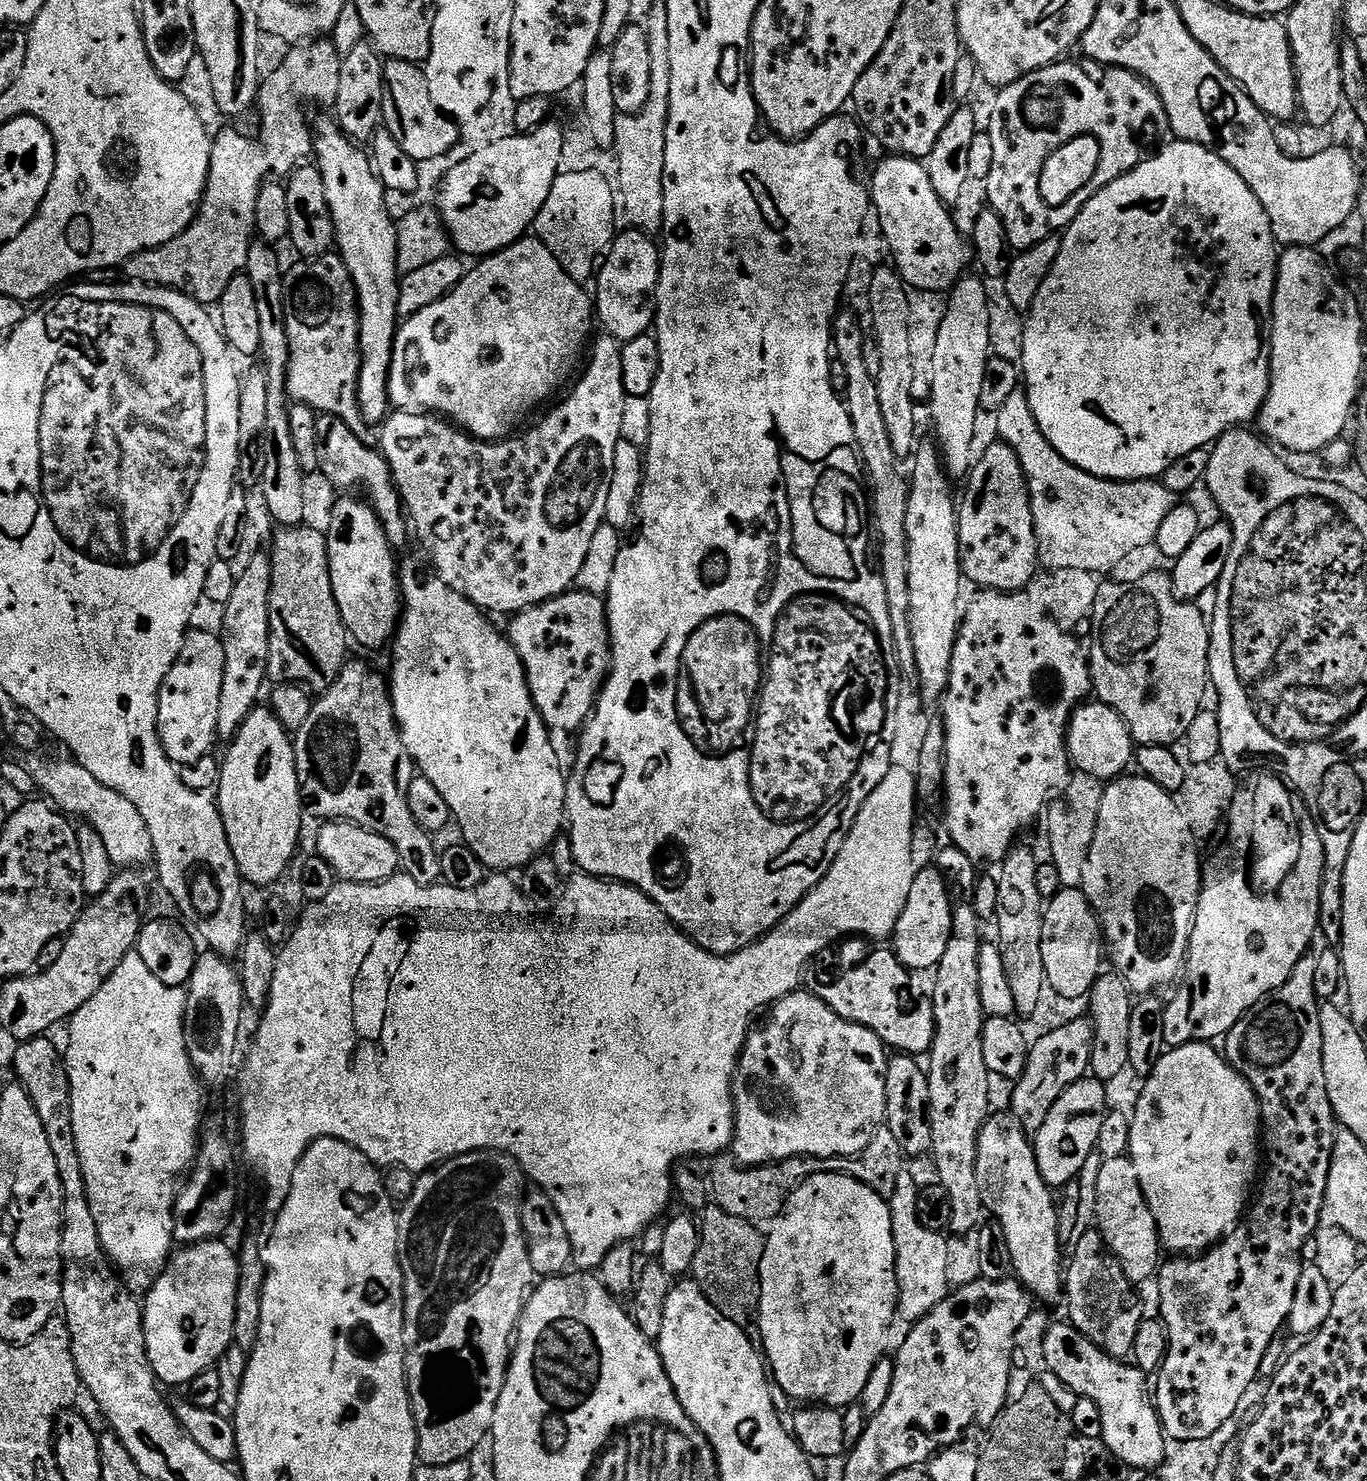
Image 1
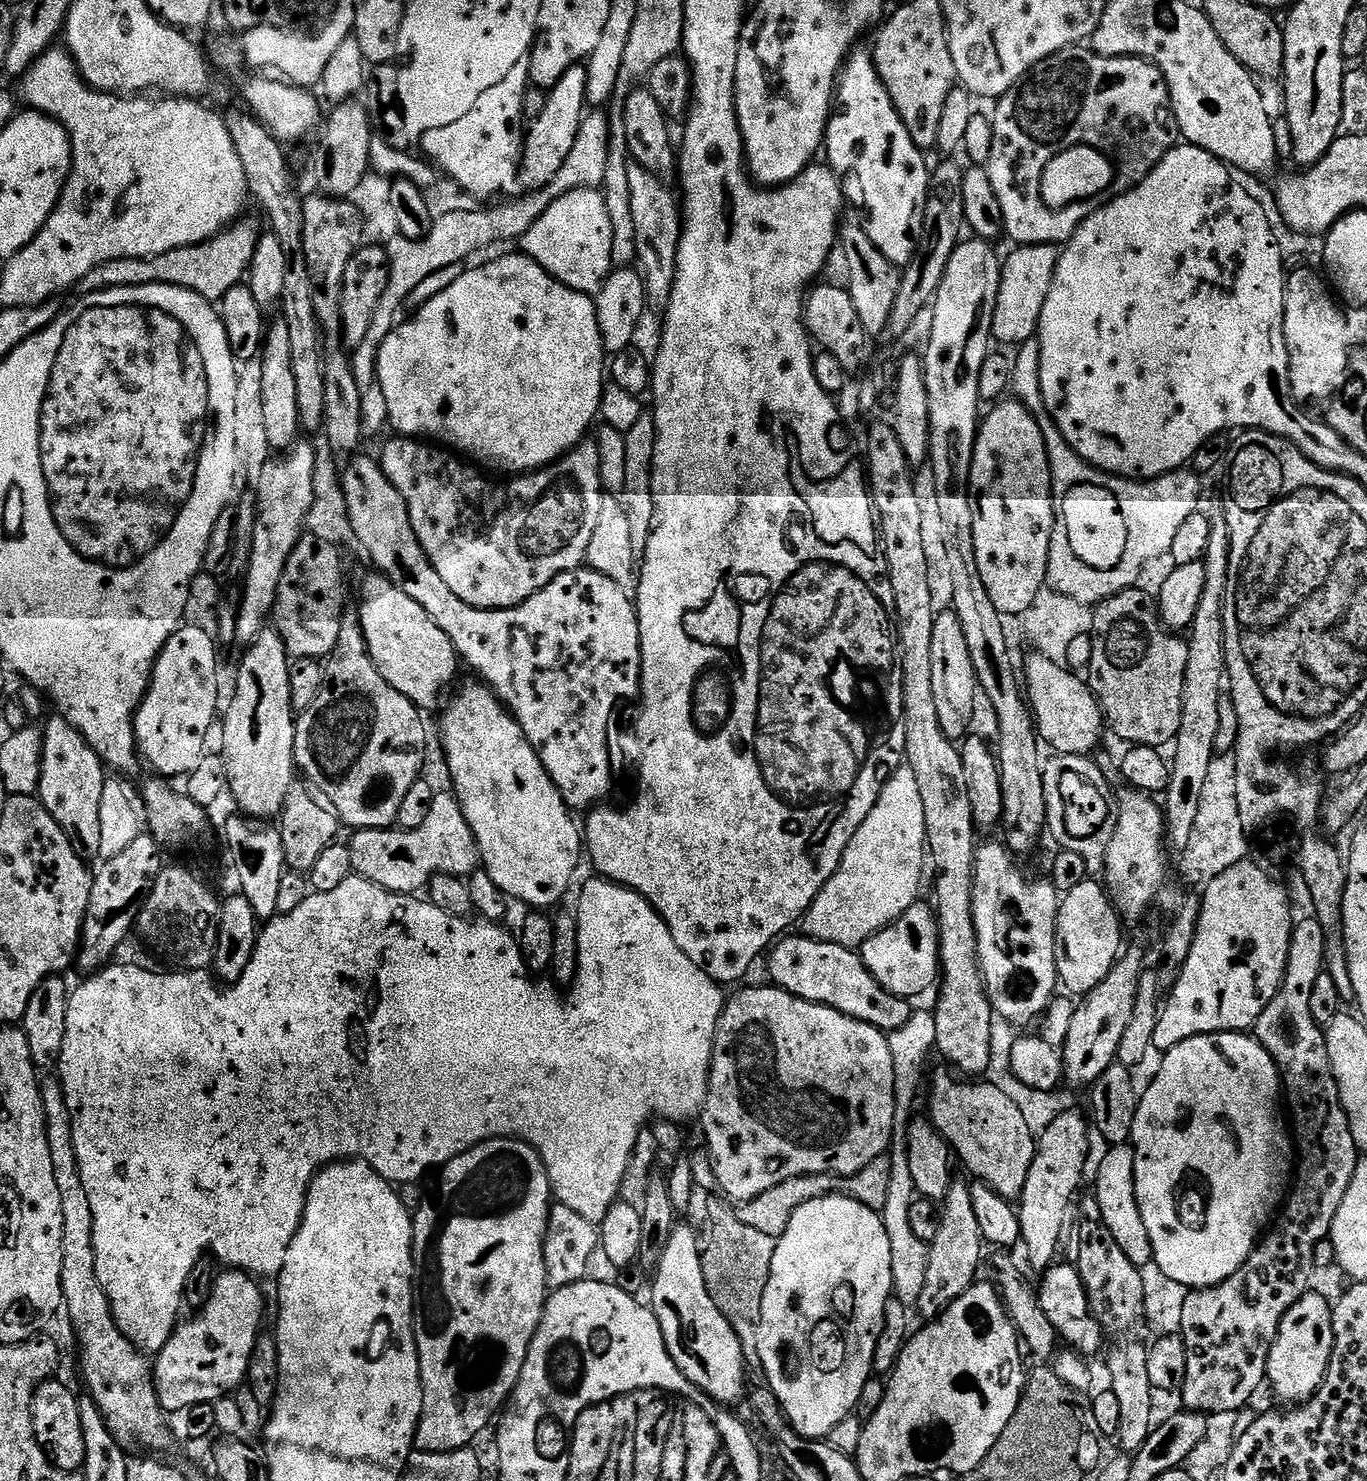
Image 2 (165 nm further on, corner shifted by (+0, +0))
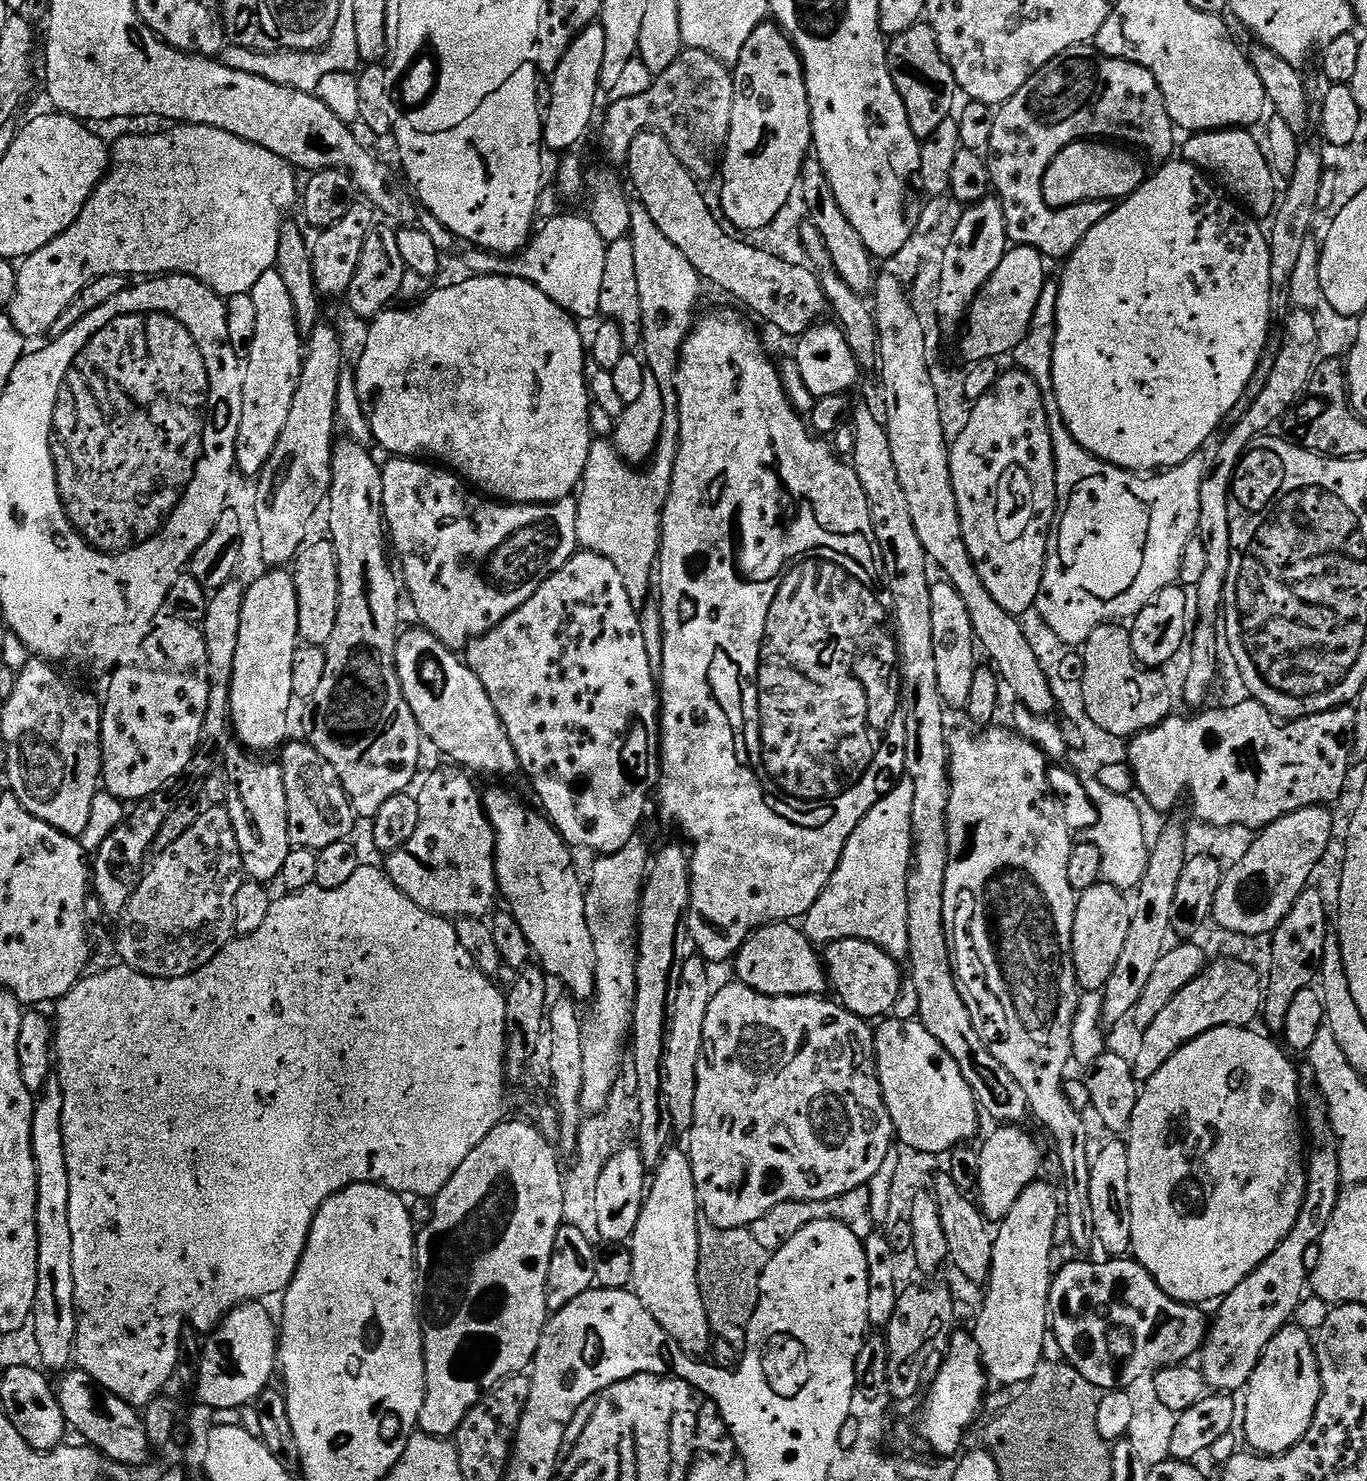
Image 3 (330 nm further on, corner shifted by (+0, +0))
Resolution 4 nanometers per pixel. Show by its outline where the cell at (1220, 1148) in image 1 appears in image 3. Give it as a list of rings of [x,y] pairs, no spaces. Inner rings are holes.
[[[1231,1024],[1230,1026],[1222,1026],[1210,1030],[1206,1034],[1202,1034],[1198,1038],[1194,1038],[1186,1046],[1182,1046],[1178,1051],[1171,1056],[1171,1058],[1161,1066],[1159,1070],[1152,1076],[1147,1077],[1146,1083],[1143,1085],[1140,1093],[1140,1100],[1136,1104],[1136,1113],[1132,1119],[1132,1126],[1130,1129],[1130,1137],[1127,1141],[1128,1157],[1130,1158],[1130,1166],[1132,1167],[1132,1174],[1134,1177],[1134,1199],[1132,1202],[1132,1238],[1134,1241],[1134,1256],[1139,1260],[1140,1264],[1153,1276],[1160,1287],[1163,1288],[1167,1296],[1172,1296],[1179,1300],[1180,1303],[1189,1306],[1201,1306],[1207,1300],[1219,1301],[1221,1298],[1230,1295],[1234,1289],[1242,1283],[1246,1277],[1261,1264],[1266,1262],[1276,1250],[1278,1250],[1281,1242],[1285,1240],[1288,1235],[1294,1230],[1296,1223],[1300,1218],[1301,1212],[1305,1209],[1305,1200],[1308,1197],[1308,1172],[1309,1168],[1306,1163],[1306,1136],[1302,1131],[1302,1083],[1300,1084],[1300,1076],[1296,1073],[1294,1065],[1288,1061],[1288,1056],[1271,1040],[1271,1035],[1263,1036],[1260,1032],[1251,1032],[1253,1029],[1248,1026],[1237,1026]]]

